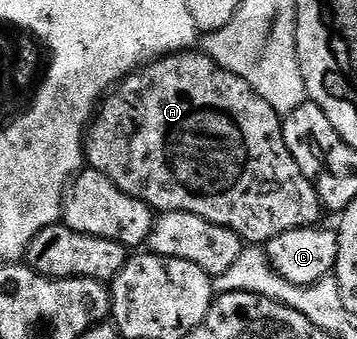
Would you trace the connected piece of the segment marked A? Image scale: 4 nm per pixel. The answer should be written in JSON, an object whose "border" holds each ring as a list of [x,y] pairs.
{"border":[[[204,52],[194,53],[168,54],[143,65],[129,75],[117,89],[101,99],[84,135],[84,158],[89,169],[99,170],[101,174],[108,176],[108,180],[112,180],[112,184],[116,184],[116,188],[128,192],[128,196],[136,196],[136,200],[148,204],[155,212],[179,210],[195,214],[236,232],[246,244],[265,244],[280,236],[280,232],[321,223],[322,214],[324,215],[322,201],[319,200],[314,185],[300,172],[300,164],[292,160],[292,152],[288,152],[288,144],[284,144],[283,119],[272,108],[272,104],[268,104],[268,100],[260,97],[240,76],[220,68],[220,64],[216,64]]]}

